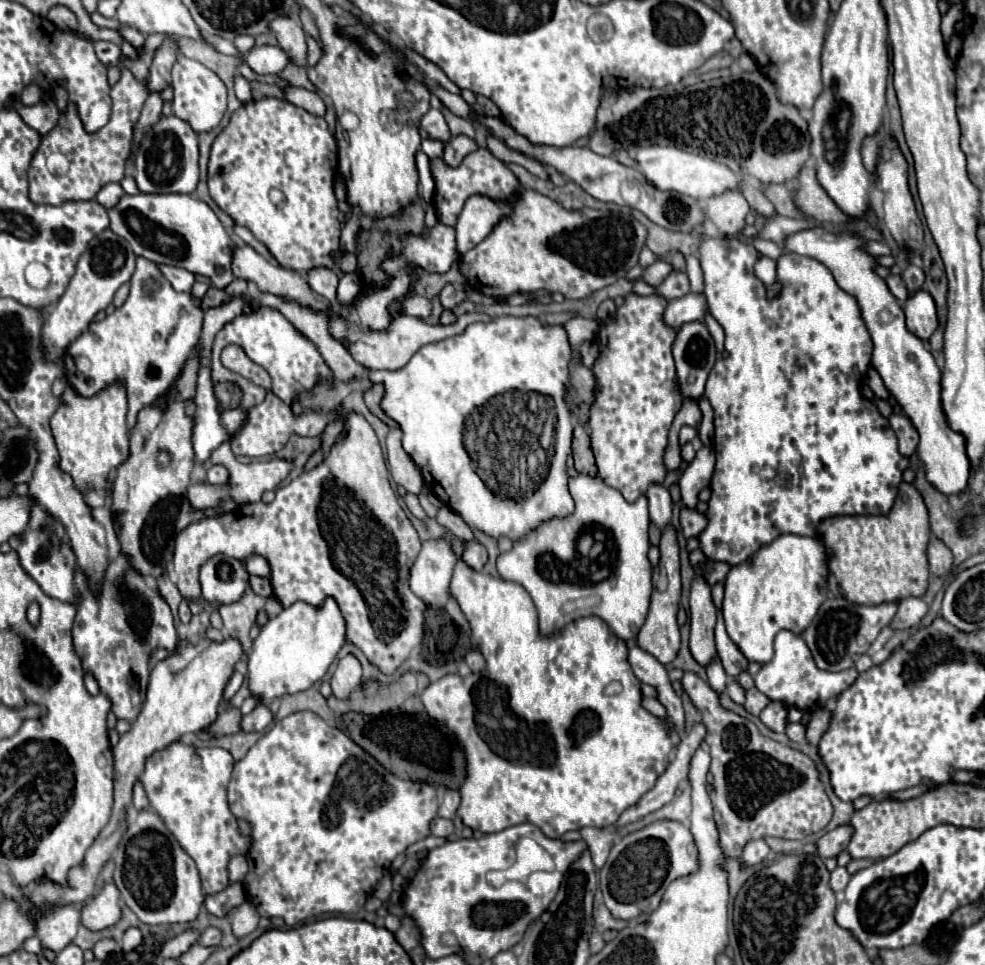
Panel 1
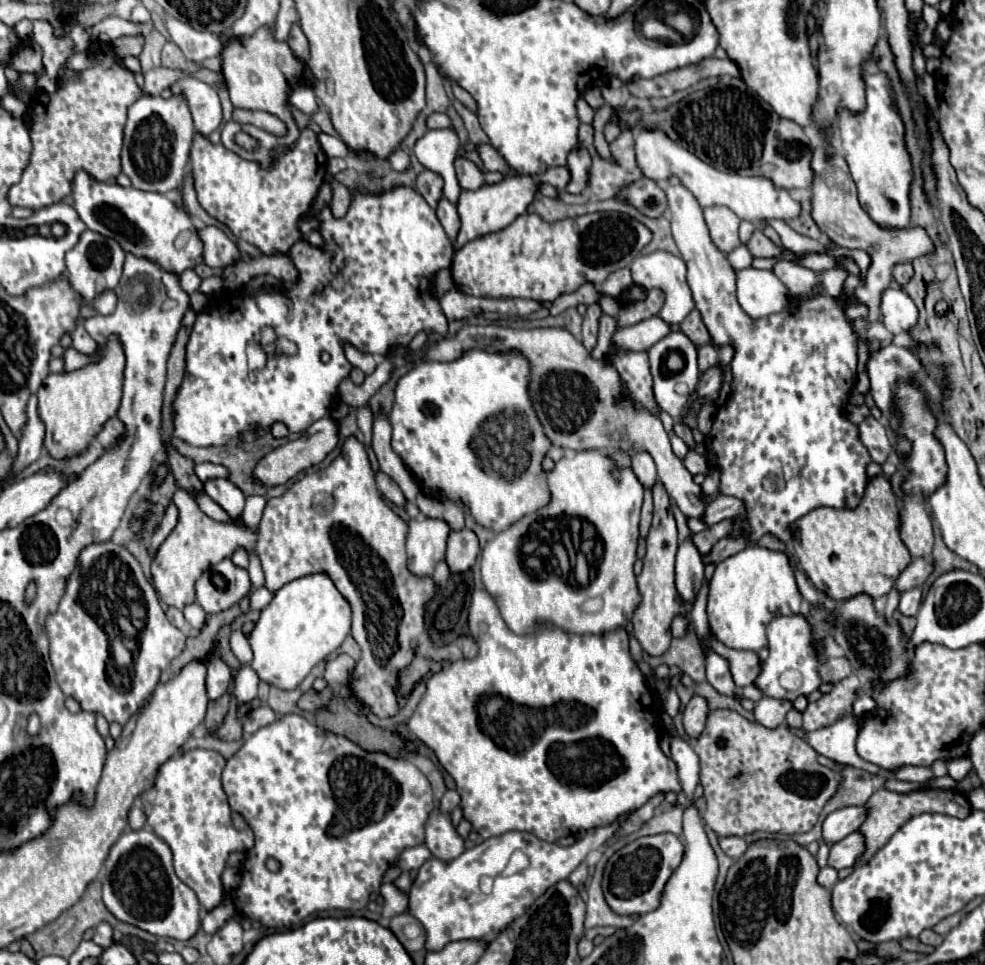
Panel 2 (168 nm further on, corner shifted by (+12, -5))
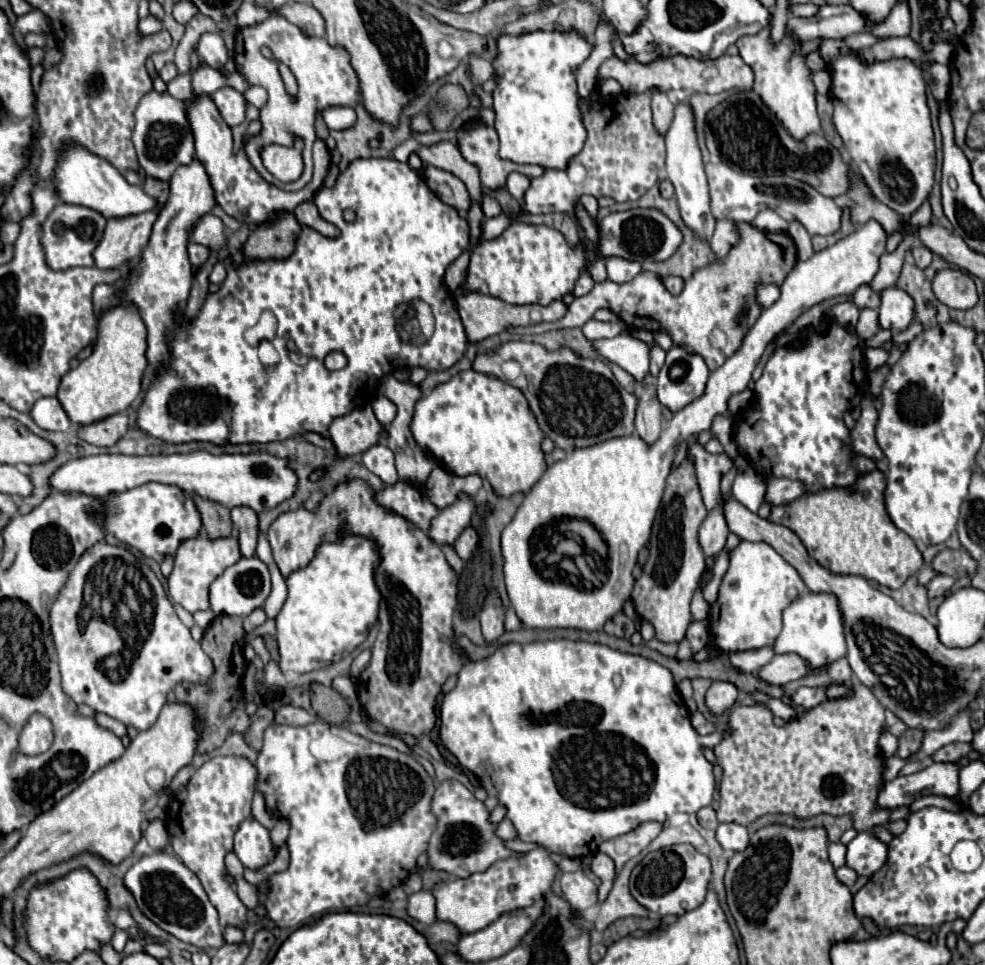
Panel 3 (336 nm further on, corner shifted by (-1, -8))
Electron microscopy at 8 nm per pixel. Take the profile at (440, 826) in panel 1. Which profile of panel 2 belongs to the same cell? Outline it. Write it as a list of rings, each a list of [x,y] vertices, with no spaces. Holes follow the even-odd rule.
[[[434,809],[426,823],[426,847],[442,861],[450,861],[464,851],[464,839],[452,827],[450,817],[442,815],[438,809]]]

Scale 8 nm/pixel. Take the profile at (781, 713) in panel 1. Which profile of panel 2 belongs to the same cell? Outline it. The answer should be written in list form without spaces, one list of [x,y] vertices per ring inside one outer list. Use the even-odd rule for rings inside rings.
[[[762,697],[754,707],[754,717],[766,729],[776,729],[784,723],[784,717],[790,709],[792,709],[790,701],[776,701],[772,697]]]

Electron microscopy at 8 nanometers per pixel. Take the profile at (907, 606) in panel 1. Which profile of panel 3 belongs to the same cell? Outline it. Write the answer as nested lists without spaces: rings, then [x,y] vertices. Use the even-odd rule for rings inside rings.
[[[937,574],[931,582],[929,582],[929,598],[937,598],[937,596],[943,596],[951,586],[955,584],[955,578],[953,576],[947,576],[947,574]]]

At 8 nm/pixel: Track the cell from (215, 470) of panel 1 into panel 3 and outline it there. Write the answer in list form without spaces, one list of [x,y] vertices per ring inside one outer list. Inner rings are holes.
[[[233,508],[231,510],[231,524],[233,532],[239,540],[239,550],[243,556],[253,556],[259,536],[259,518],[255,512],[249,512],[249,508]]]

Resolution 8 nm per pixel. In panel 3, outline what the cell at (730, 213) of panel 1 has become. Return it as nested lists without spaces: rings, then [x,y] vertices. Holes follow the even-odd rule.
[[[719,220],[717,226],[715,226],[715,232],[709,240],[709,246],[711,246],[711,252],[717,256],[717,258],[725,258],[729,248],[737,242],[737,228],[735,228],[735,222],[731,220]]]

